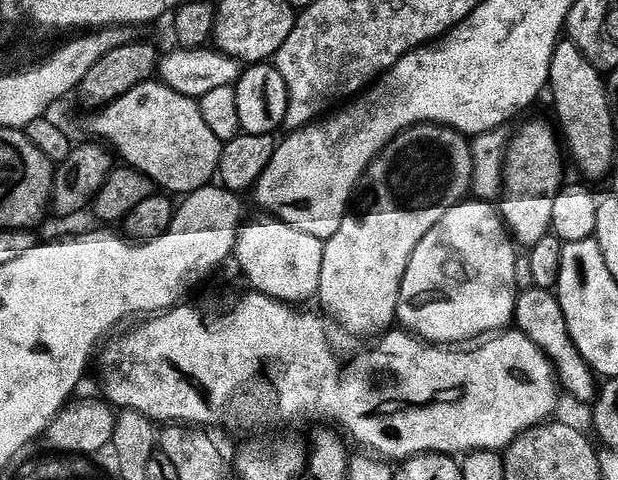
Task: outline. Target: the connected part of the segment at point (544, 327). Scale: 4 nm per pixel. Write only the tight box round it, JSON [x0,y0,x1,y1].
[514,288,597,402]

